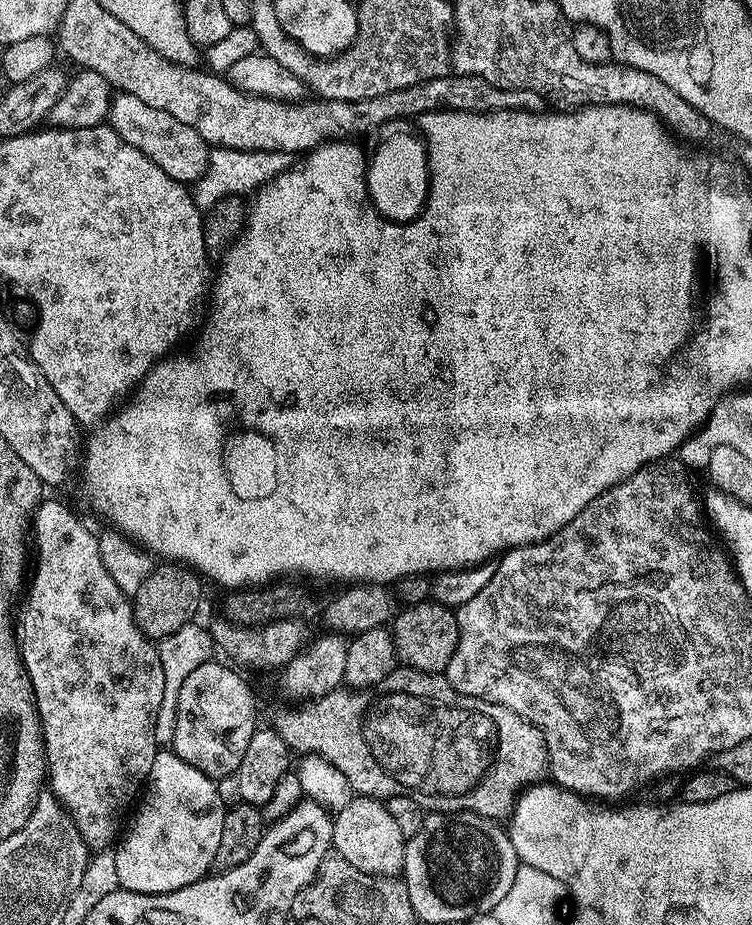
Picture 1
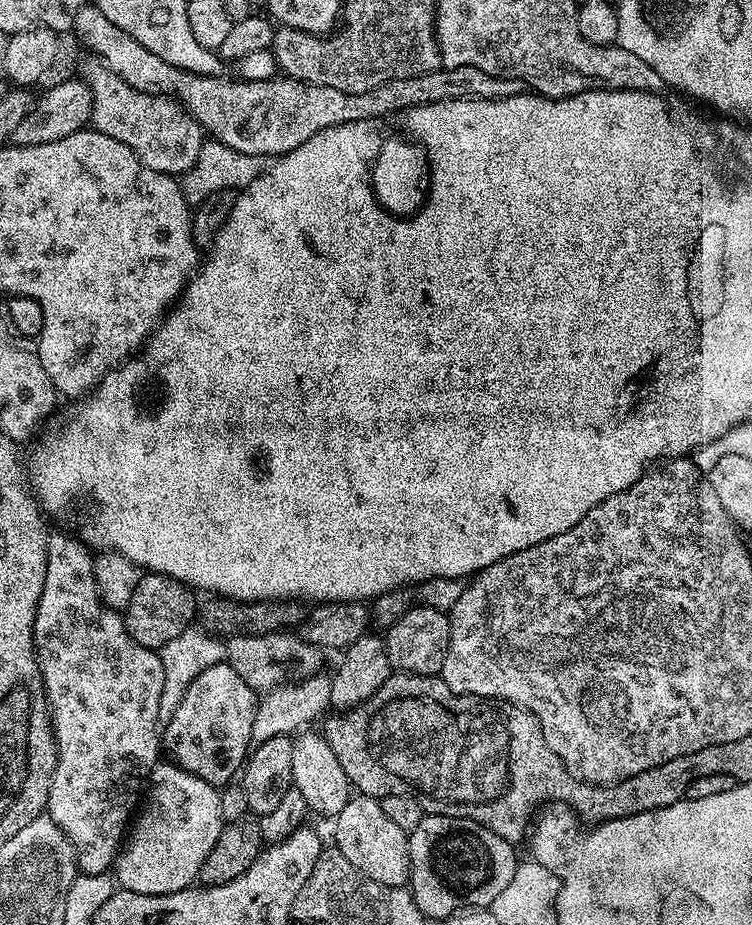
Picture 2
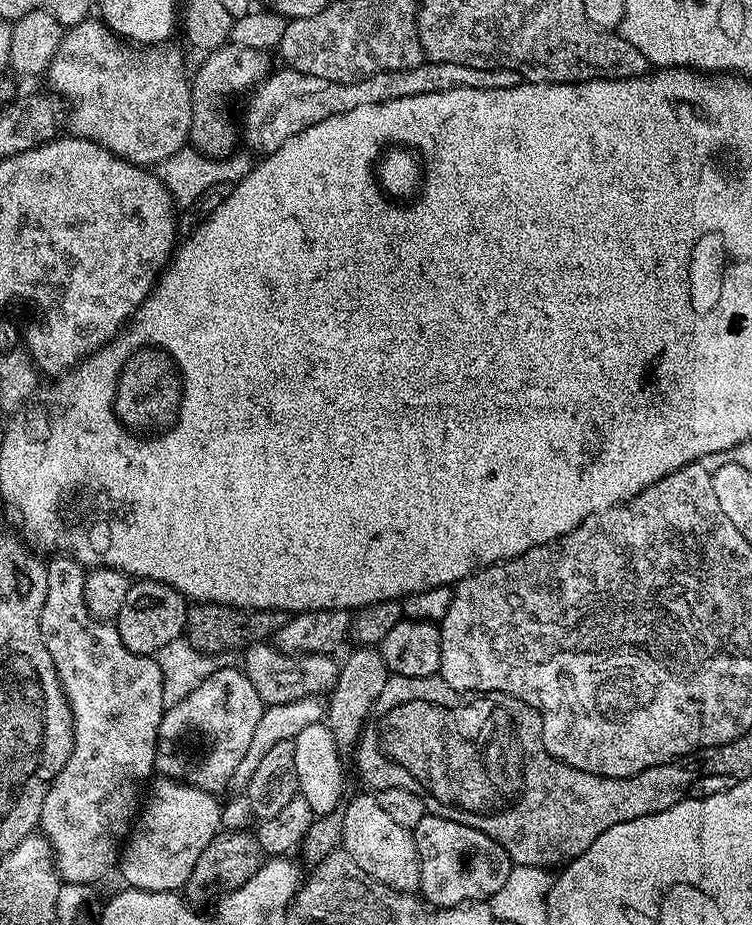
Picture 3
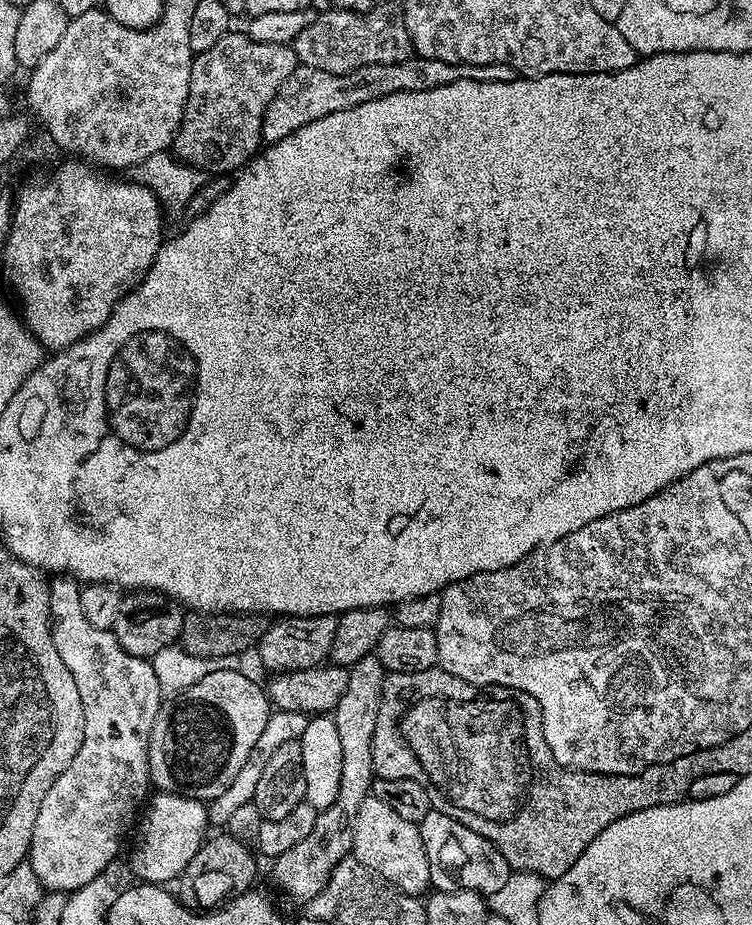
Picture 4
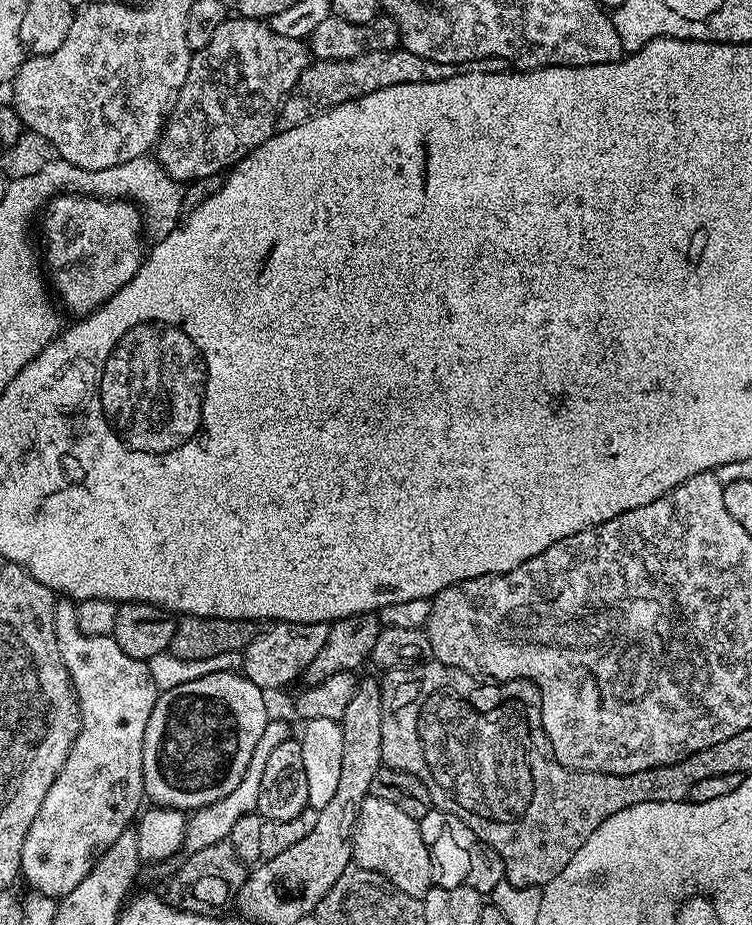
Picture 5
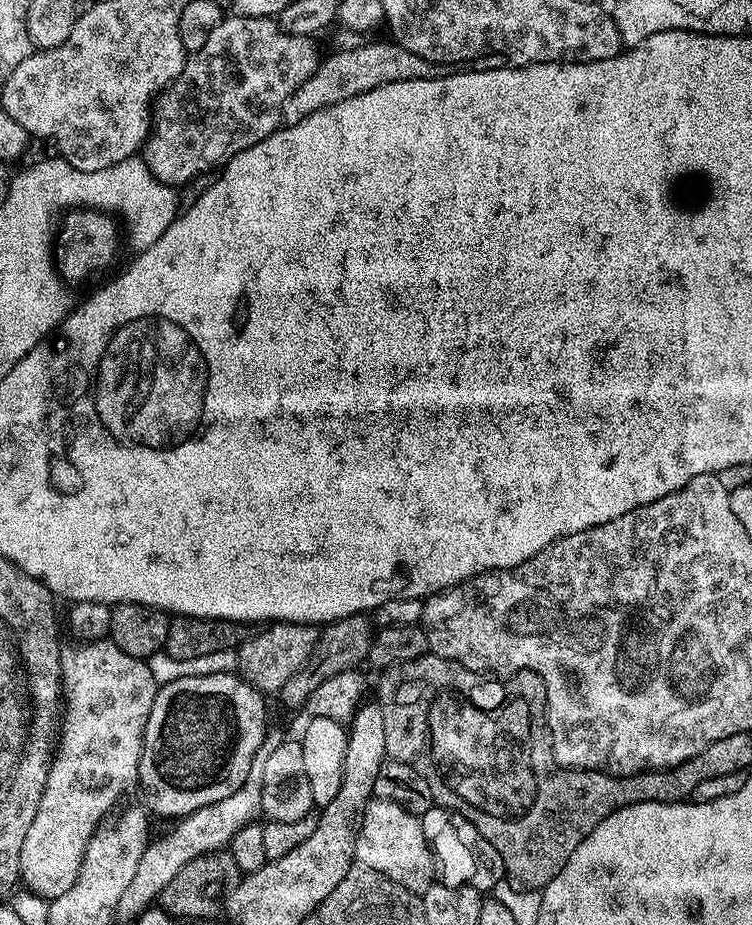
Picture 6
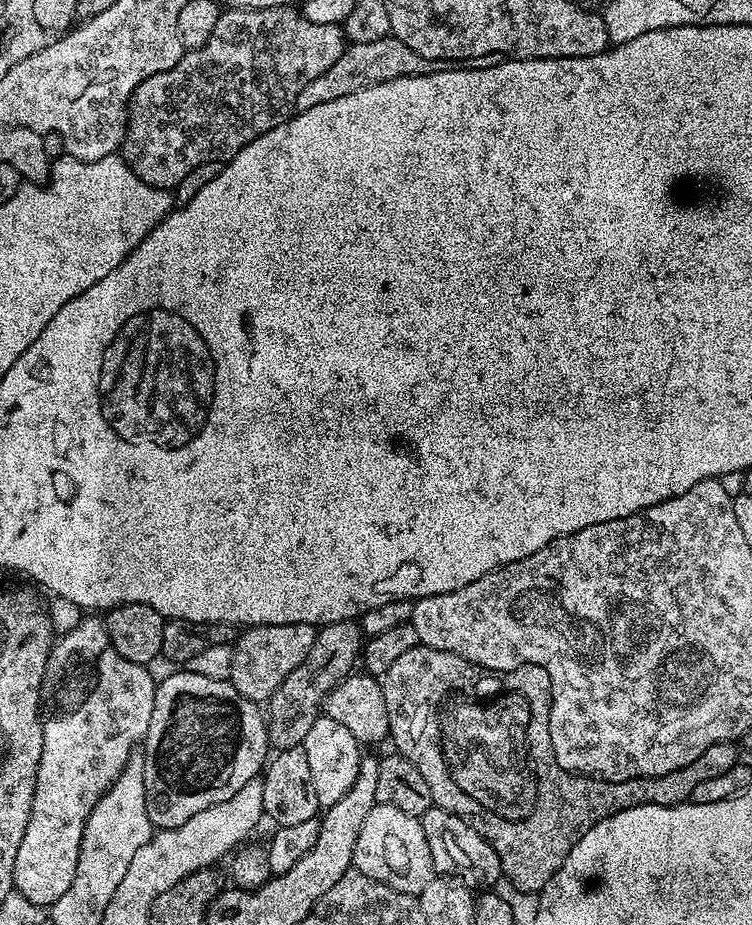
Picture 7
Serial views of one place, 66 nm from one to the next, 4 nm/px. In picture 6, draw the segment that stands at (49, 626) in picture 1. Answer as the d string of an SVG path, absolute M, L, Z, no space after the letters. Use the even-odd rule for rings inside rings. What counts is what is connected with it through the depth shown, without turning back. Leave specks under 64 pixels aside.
M110 638L72 647L76 648L65 647L60 653L62 696L66 703L62 708L55 755L48 767L46 790L42 794L42 802L38 802L38 814L34 814L34 822L30 822L30 830L26 834L26 842L22 842L20 855L22 884L34 895L41 896L44 902L58 898L58 894L66 894L66 890L74 886L74 878L78 878L78 870L86 854L86 846L96 829L101 827L105 819L103 816L119 802L120 795L131 784L137 783L144 731L158 687L151 663L126 654Z

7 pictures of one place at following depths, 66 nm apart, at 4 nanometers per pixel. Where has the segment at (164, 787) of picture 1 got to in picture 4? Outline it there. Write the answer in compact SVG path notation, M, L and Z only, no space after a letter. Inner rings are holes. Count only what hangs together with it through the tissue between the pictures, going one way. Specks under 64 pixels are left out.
M157 791L147 801L135 829L136 845L132 848L132 860L130 859L131 875L146 884L164 886L169 883L167 880L175 881L182 870L190 866L190 858L198 854L209 831L207 828L210 828L210 821L205 801L179 796L173 792Z

